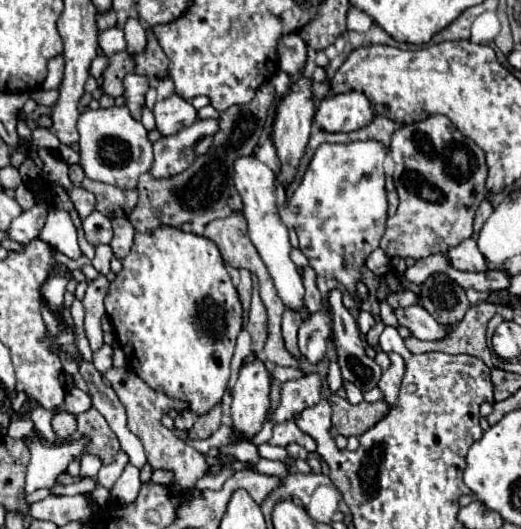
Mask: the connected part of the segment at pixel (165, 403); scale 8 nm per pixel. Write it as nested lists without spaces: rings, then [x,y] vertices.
[[[113,366],[103,376],[111,382],[111,388],[117,392],[119,400],[125,404],[125,408],[127,408],[127,426],[143,442],[147,462],[153,466],[153,470],[155,468],[169,468],[169,470],[175,472],[175,482],[185,492],[189,492],[191,496],[201,494],[201,490],[195,488],[195,482],[199,478],[203,478],[205,474],[209,474],[211,464],[205,460],[205,456],[201,452],[187,446],[183,440],[179,440],[175,434],[171,434],[169,428],[165,428],[161,424],[163,414],[167,414],[171,408],[187,410],[189,404],[183,402],[183,400],[177,400],[177,398],[169,398],[167,394],[161,394],[161,392],[153,390],[151,386],[145,386],[145,382],[141,382],[141,378],[137,378],[137,374],[133,374],[133,370],[129,370],[127,366],[125,368],[115,368]]]

